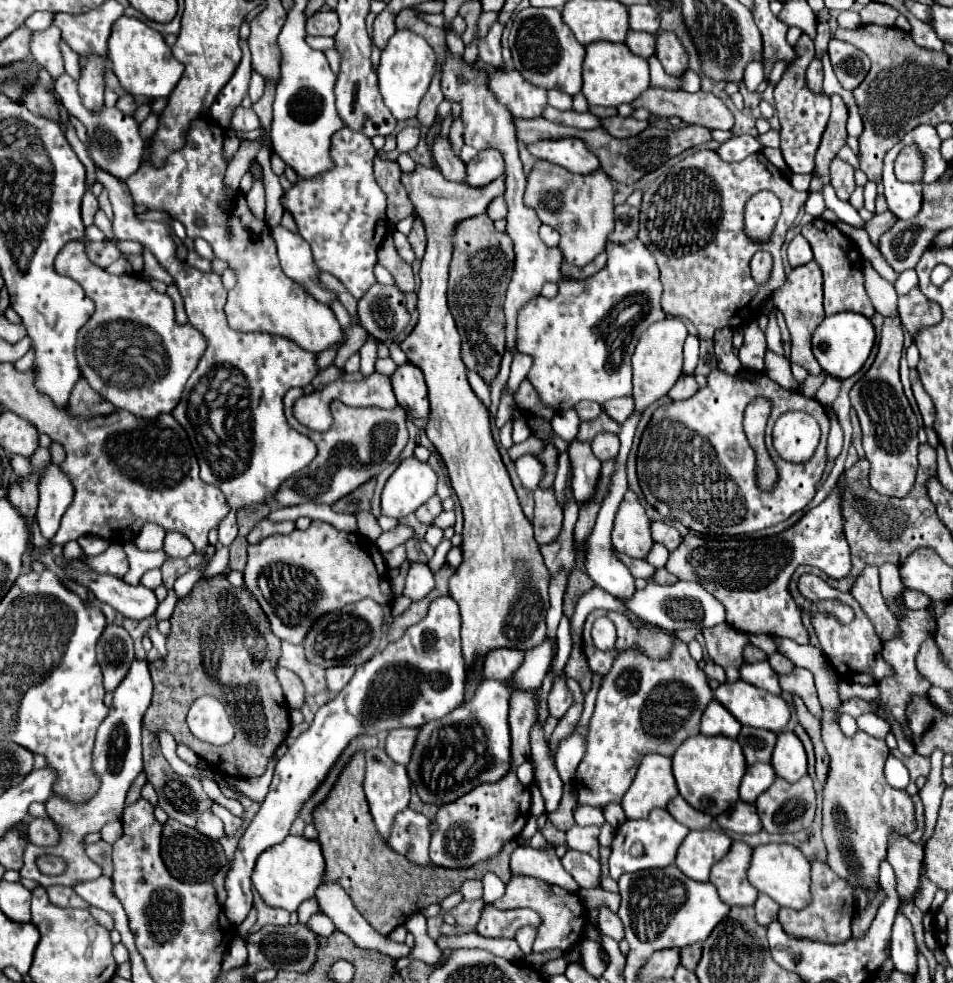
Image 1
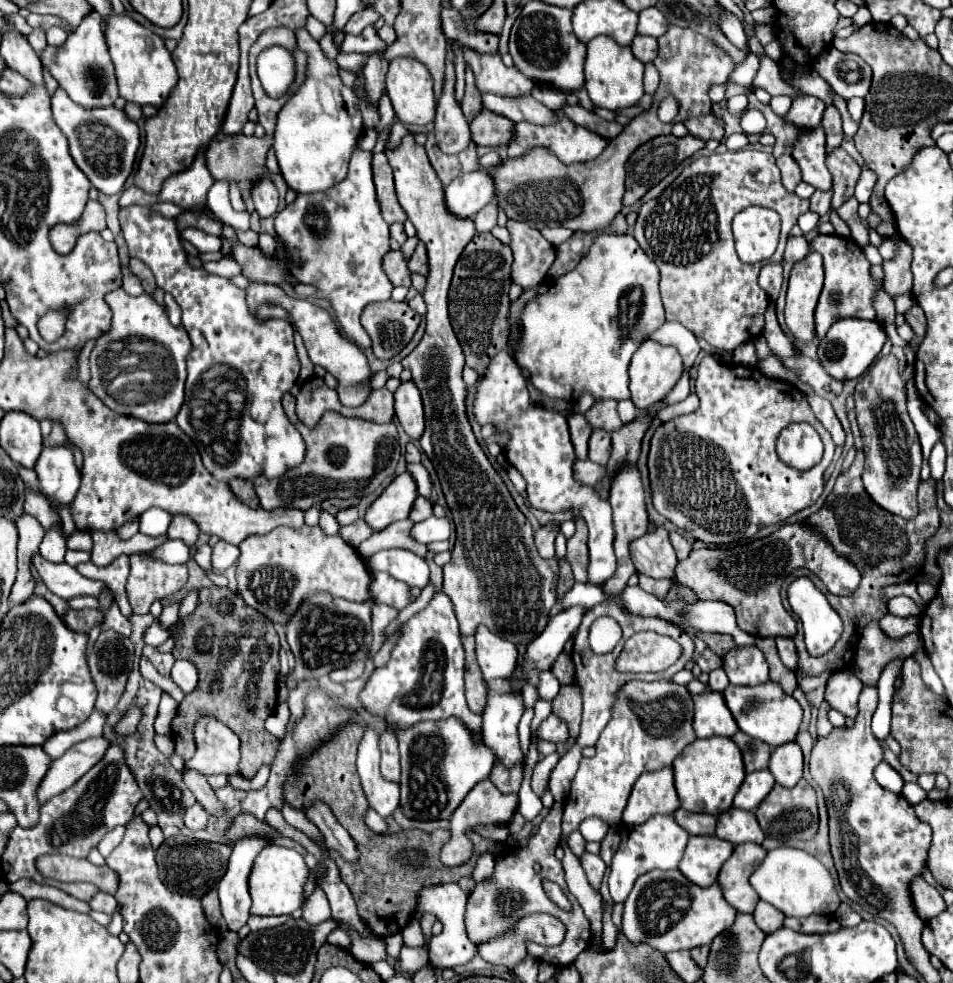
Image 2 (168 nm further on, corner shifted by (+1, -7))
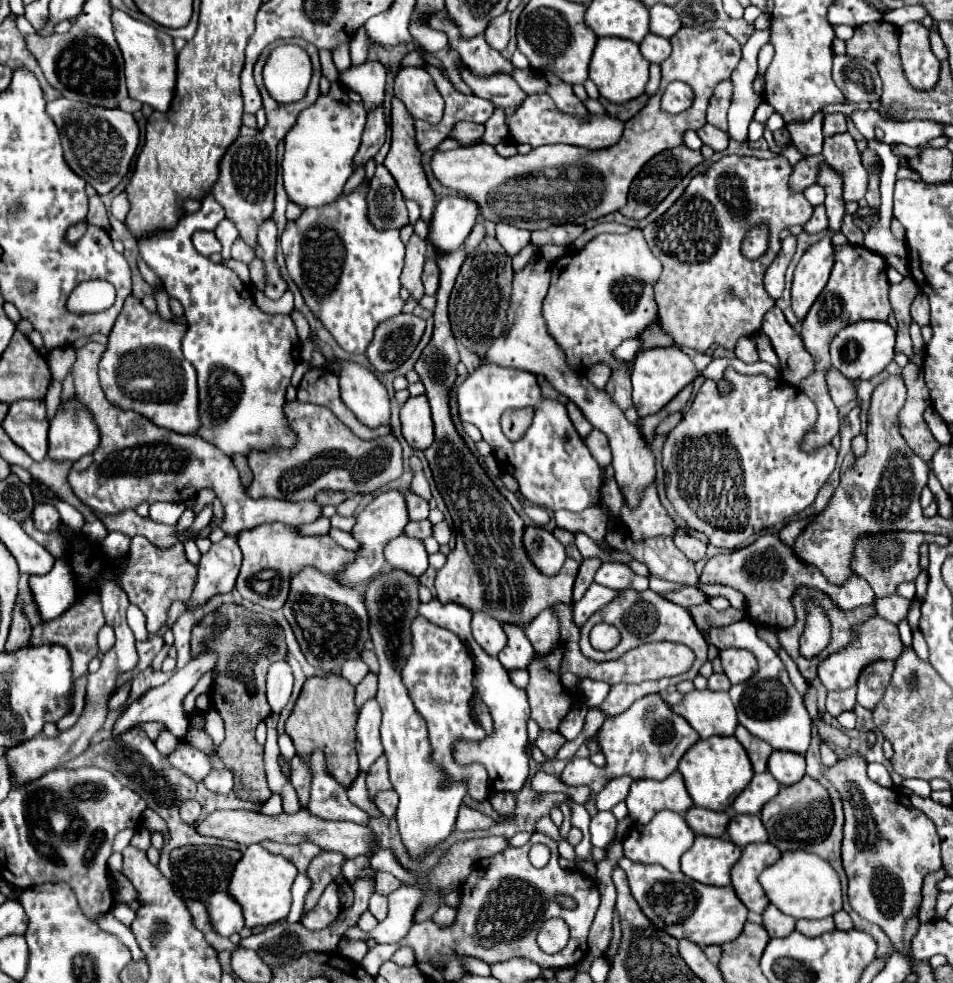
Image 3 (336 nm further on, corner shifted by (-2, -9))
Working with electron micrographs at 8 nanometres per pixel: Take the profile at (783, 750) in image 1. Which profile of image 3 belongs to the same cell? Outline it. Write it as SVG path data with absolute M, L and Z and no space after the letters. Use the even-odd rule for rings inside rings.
M772 752L768 758L768 764L770 764L768 768L770 774L784 786L800 782L806 768L804 756L796 752Z

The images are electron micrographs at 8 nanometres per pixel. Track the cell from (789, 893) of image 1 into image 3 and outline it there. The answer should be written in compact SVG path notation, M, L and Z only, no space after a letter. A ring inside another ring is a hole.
M788 852L760 874L770 902L792 918L826 918L842 910L842 886L836 870L814 852Z

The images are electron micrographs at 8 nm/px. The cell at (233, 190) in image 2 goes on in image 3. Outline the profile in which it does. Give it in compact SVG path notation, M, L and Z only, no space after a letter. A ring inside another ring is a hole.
M224 218L214 232L216 232L216 238L218 238L220 244L222 244L222 258L228 260L228 258L230 258L230 248L232 248L232 244L234 244L234 240L238 238L238 230L236 230L236 226L234 226L230 220Z

